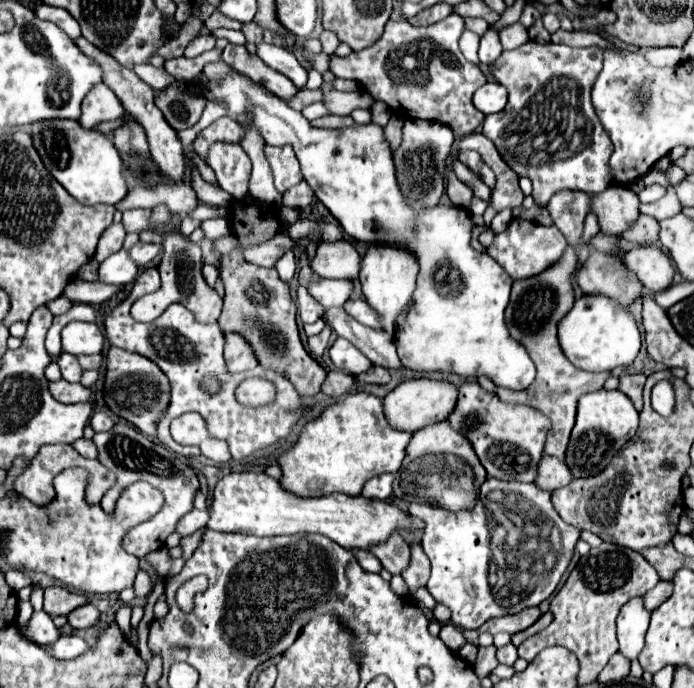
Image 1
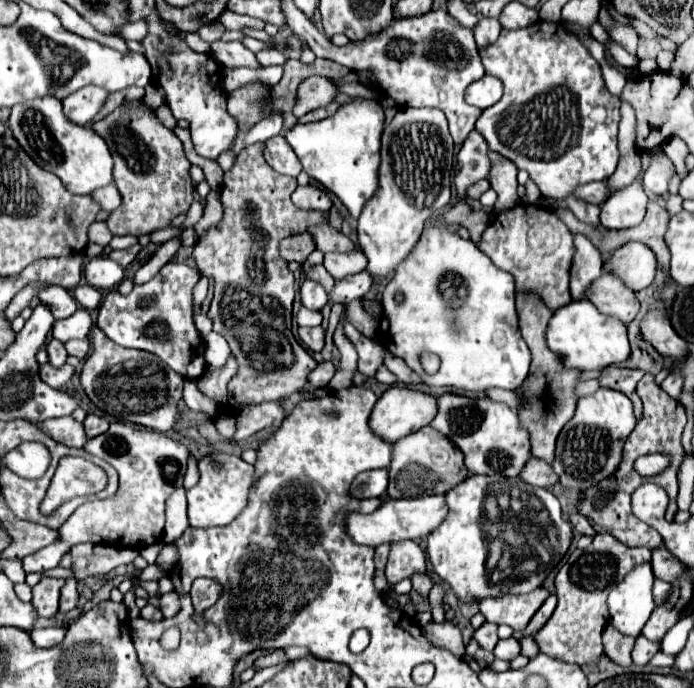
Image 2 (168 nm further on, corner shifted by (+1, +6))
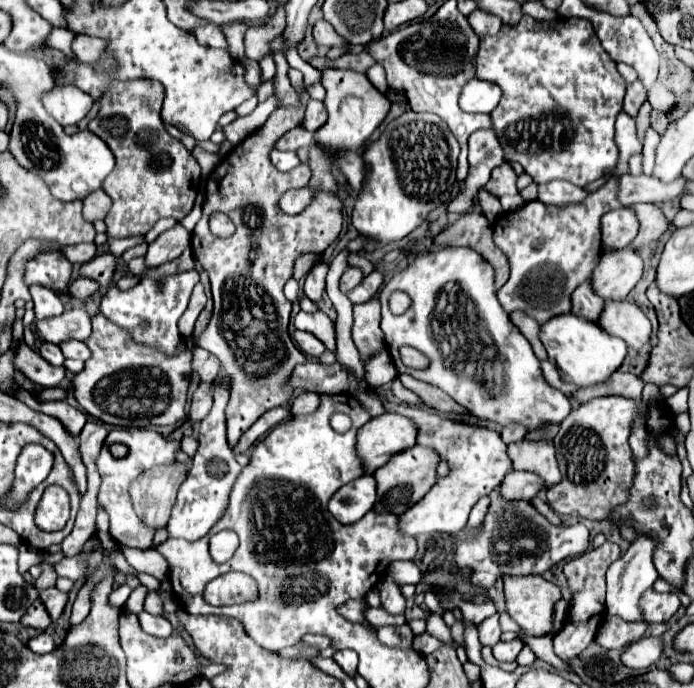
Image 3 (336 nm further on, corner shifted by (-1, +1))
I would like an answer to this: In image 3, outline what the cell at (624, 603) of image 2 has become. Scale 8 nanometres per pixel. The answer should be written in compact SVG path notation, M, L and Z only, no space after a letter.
M649 535L639 537L637 541L633 541L629 545L629 549L623 553L623 557L609 567L609 571L607 571L607 603L605 603L607 613L617 615L627 623L645 621L639 601L641 601L643 593L647 589L651 589L653 583L659 579L659 573L653 565L653 547L655 547L653 537L649 537Z

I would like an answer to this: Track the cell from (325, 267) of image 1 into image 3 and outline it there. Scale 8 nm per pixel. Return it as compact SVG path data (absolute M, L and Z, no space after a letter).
M347 267L343 277L341 277L341 291L347 293L351 291L355 285L359 285L363 279L363 271L359 267Z

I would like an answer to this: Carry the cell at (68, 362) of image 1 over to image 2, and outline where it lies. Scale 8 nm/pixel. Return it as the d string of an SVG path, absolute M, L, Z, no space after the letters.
M55 338L49 340L49 344L45 346L45 350L47 350L47 354L49 354L49 364L53 364L55 368L65 364L65 360L67 360L67 350L65 350L65 346L63 346L59 340L55 340Z

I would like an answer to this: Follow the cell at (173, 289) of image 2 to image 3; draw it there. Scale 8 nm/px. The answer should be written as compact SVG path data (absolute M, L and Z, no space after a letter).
M195 269L169 275L169 277L159 277L159 279L141 279L139 285L135 285L129 291L121 291L117 287L111 287L103 299L101 299L101 313L111 319L117 327L125 329L135 343L153 347L157 351L163 351L165 355L173 357L177 353L177 347L183 341L183 335L179 333L179 317L187 309L189 297L193 287L199 283L199 273Z

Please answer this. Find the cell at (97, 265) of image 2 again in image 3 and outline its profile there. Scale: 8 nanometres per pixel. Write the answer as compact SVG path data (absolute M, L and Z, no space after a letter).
M77 277L71 287L69 287L69 295L75 299L87 299L93 293L97 293L101 289L101 285L93 279L85 279L85 277Z

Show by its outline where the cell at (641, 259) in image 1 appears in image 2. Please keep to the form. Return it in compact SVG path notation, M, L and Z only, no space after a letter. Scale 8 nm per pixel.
M629 242L611 254L611 258L603 262L603 268L609 274L617 276L627 288L637 292L653 282L657 262L655 254L647 246L639 242Z

